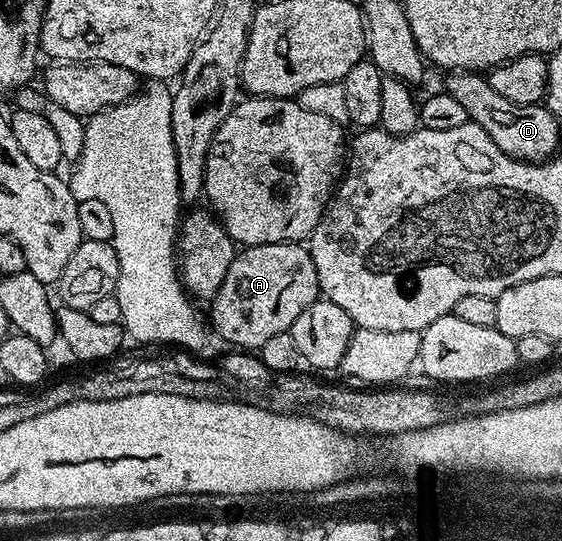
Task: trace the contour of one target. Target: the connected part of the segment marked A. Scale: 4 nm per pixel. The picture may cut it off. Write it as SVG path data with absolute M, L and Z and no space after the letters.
M285 241L271 245L251 245L243 248L235 256L232 267L228 267L228 275L220 283L214 293L210 306L209 324L230 344L242 351L257 351L272 335L287 332L296 323L296 319L309 305L319 300L320 290L316 263L312 263L312 255L305 244Z

